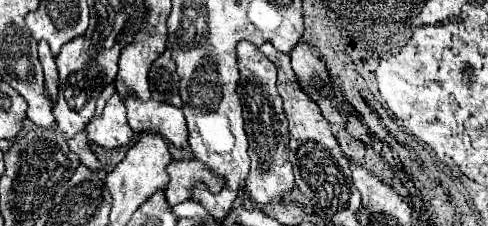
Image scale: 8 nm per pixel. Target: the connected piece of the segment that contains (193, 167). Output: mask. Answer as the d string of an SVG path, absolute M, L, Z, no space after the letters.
M192 159L192 161L172 161L166 169L168 169L168 175L170 175L170 183L164 189L164 195L166 195L170 205L176 205L176 203L190 199L190 191L192 191L194 181L204 181L212 193L218 193L224 185L222 177L210 173L208 167L204 167L196 159Z

